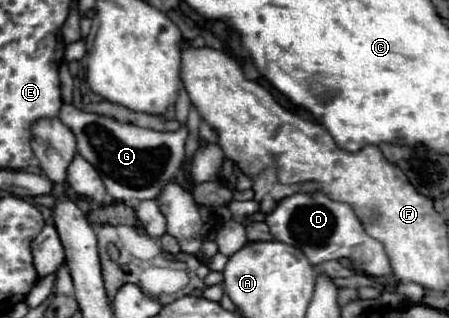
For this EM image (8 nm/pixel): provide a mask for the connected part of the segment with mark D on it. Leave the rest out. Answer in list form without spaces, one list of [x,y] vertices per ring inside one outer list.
[[[296,193],[280,201],[276,211],[266,217],[270,233],[292,247],[298,247],[312,265],[330,261],[330,259],[350,259],[358,273],[366,273],[368,277],[382,277],[392,273],[390,259],[380,241],[372,239],[352,207],[346,203],[336,203],[322,193]]]

